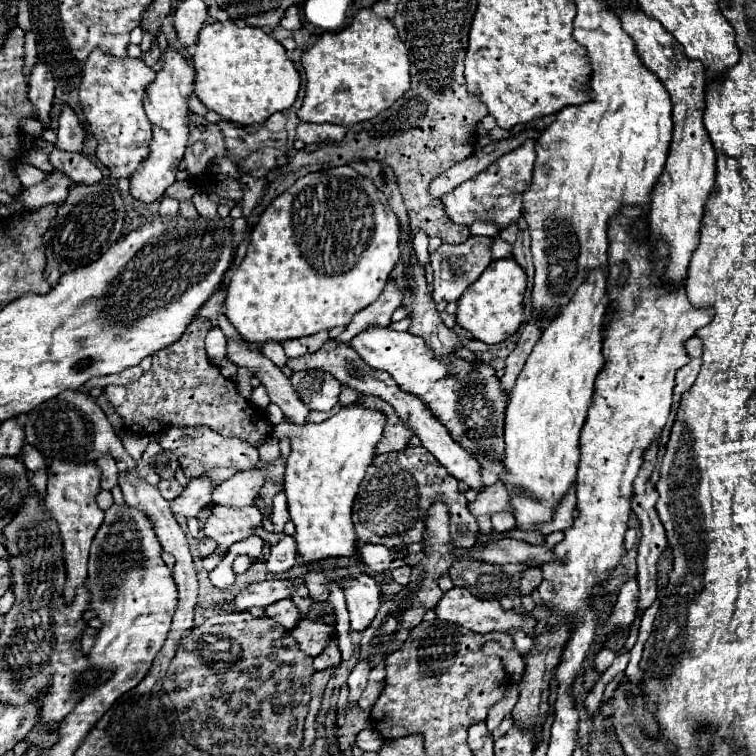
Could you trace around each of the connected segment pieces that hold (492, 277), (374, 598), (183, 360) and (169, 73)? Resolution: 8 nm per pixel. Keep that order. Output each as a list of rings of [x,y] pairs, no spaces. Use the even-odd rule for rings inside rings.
[[[513,257],[493,261],[489,269],[485,269],[485,273],[473,285],[469,285],[469,289],[457,301],[457,323],[467,329],[473,339],[483,343],[501,343],[515,335],[525,321],[525,289],[527,275]]]
[[[347,569],[333,571],[331,579],[345,591],[347,609],[353,621],[351,629],[365,631],[383,601],[377,581],[367,573],[353,573]]]
[[[195,317],[179,341],[153,355],[153,367],[143,373],[141,379],[129,385],[105,389],[107,399],[123,417],[129,431],[149,435],[163,431],[165,427],[207,425],[219,435],[239,437],[253,447],[259,447],[267,435],[271,435],[273,425],[265,413],[257,413],[257,409],[237,393],[235,383],[225,379],[219,369],[209,363],[205,353],[205,337],[209,329],[211,323],[207,319]]]
[[[167,49],[165,55],[165,65],[157,73],[157,79],[147,87],[145,93],[145,111],[147,117],[153,125],[153,139],[149,145],[149,157],[145,157],[141,169],[137,169],[129,177],[129,193],[133,199],[141,203],[153,203],[163,197],[165,189],[175,183],[177,179],[177,169],[183,159],[183,153],[187,149],[187,139],[189,139],[189,97],[193,95],[193,77],[195,69],[185,61],[177,51]]]

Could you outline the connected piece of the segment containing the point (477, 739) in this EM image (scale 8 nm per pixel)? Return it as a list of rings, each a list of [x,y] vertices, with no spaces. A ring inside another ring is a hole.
[[[485,721],[471,725],[471,727],[469,727],[469,749],[471,749],[471,751],[481,749],[481,747],[483,747],[483,741],[485,741],[485,737],[487,737],[487,733],[489,733],[489,731],[487,731]]]

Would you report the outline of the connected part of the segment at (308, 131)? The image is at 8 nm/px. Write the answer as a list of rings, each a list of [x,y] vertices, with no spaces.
[[[301,123],[297,127],[297,139],[305,141],[307,145],[311,143],[323,143],[323,141],[341,141],[345,137],[347,127],[343,125],[329,125],[329,123]]]

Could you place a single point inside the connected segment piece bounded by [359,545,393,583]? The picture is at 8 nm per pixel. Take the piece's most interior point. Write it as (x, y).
(376, 557)

